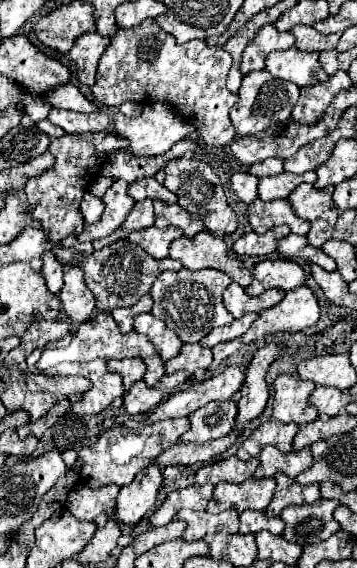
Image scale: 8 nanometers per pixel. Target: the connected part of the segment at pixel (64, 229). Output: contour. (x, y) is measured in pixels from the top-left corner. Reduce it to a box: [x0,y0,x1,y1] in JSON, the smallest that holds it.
[25,132,125,244]

